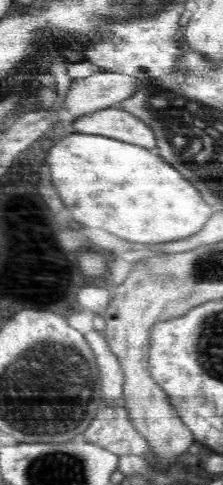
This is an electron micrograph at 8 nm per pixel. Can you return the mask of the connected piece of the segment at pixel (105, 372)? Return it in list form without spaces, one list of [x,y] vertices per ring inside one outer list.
[[[91,329],[84,334],[92,351],[95,352],[96,362],[100,371],[102,407],[125,406],[123,401],[124,373],[117,358],[112,354],[104,337],[104,332],[98,333]]]

